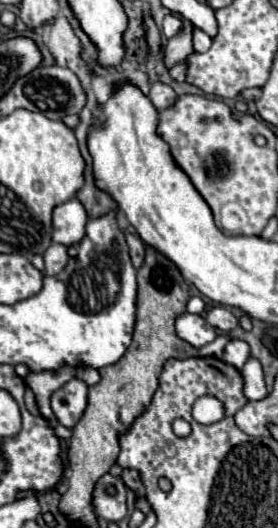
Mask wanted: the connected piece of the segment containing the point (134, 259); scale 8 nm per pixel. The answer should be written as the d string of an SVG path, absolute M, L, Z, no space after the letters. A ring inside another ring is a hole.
M127 233L127 235L125 235L125 239L127 239L127 245L129 245L131 263L133 263L133 267L135 267L135 269L139 269L139 267L141 267L141 263L143 263L143 257L145 257L143 241L141 241L137 235L133 235L133 233Z

